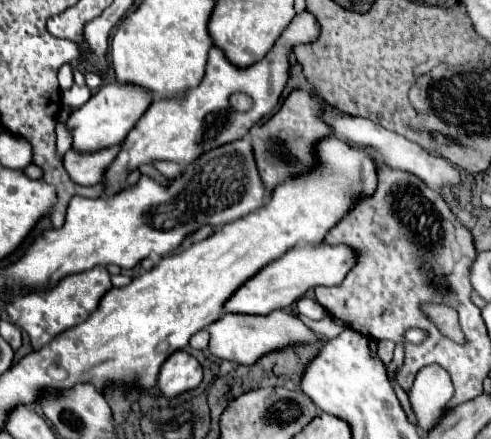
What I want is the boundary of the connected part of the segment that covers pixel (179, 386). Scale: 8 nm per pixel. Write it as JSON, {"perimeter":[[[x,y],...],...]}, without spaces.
{"perimeter":[[[182,349],[172,353],[164,361],[164,365],[160,367],[160,375],[158,375],[158,387],[162,395],[166,397],[176,397],[184,391],[190,391],[198,387],[200,381],[202,381],[200,361]]]}

